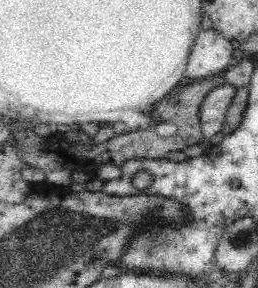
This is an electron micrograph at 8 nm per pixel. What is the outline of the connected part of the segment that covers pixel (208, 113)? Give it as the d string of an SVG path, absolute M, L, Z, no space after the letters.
M220 85L209 90L202 98L198 117L200 117L200 128L204 140L209 140L211 136L222 130L226 112L236 91L236 87L232 85Z

